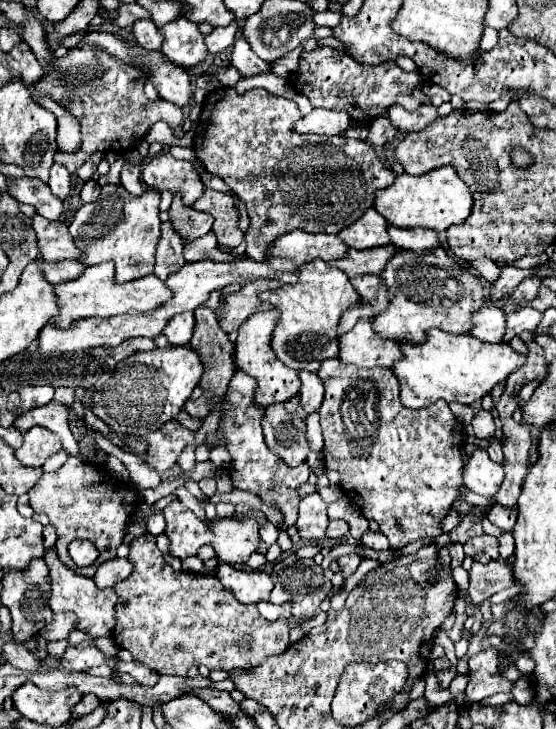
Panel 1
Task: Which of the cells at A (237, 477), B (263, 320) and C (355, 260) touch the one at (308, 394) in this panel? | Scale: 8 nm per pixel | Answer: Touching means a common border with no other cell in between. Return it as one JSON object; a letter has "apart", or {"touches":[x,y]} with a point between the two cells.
{"A":"apart","B":{"touches":[299,381]},"C":"apart"}

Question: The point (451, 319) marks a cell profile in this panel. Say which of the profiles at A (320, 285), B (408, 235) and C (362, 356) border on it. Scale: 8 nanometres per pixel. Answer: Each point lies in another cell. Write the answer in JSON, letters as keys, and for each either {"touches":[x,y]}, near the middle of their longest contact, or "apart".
{"A":"apart","B":{"touches":[416,251]},"C":{"touches":[379,334]}}

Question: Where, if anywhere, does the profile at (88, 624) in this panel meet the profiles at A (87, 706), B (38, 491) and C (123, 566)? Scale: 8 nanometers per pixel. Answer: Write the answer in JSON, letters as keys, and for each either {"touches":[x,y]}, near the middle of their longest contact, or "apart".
{"A":"apart","B":{"touches":[69,567]},"C":{"touches":[100,587]}}

